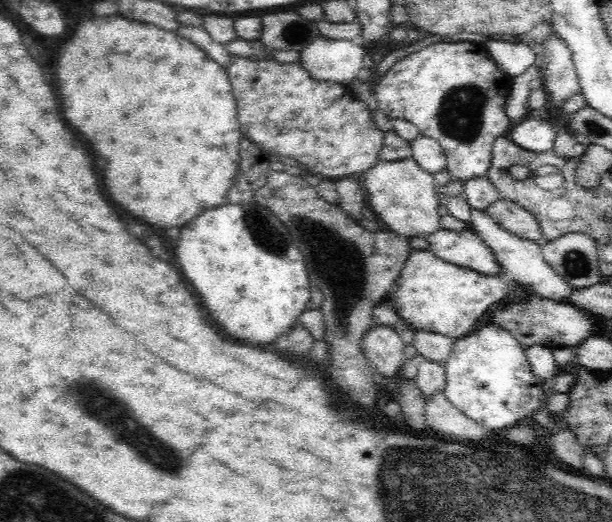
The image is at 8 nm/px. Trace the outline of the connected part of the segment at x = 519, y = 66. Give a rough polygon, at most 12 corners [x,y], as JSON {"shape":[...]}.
{"shape":[[487,39],[485,49],[511,78],[539,64],[525,42]]}

